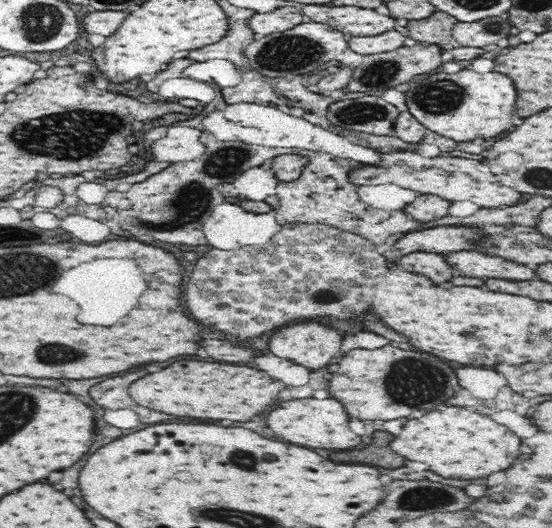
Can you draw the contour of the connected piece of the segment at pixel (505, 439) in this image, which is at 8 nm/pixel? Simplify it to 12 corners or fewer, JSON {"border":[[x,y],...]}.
{"border":[[448,406],[408,420],[392,450],[444,478],[506,470],[520,440]]}

